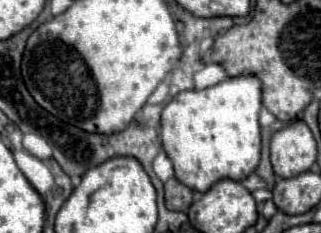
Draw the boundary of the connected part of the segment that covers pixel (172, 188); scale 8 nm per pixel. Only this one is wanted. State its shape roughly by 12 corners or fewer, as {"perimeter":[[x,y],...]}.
{"perimeter":[[176,178],[164,184],[166,208],[186,212],[192,190]]}

